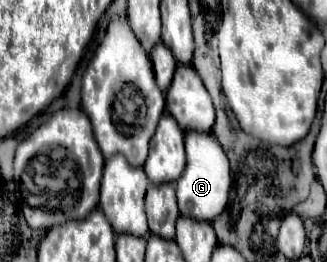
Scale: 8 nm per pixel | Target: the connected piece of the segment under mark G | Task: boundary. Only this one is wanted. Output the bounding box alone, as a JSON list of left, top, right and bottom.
[175,131,231,221]

